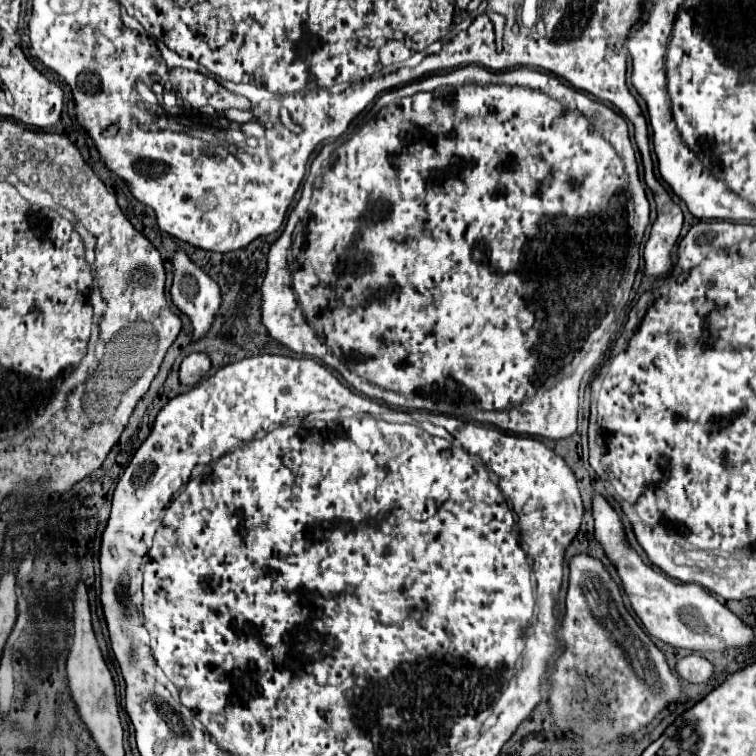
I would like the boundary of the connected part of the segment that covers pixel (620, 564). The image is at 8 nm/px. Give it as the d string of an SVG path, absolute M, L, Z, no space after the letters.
M592 495L594 513L594 535L606 551L606 557L616 567L630 605L650 637L656 637L672 647L690 651L724 651L728 647L748 647L754 639L754 631L742 623L728 607L724 607L714 595L706 593L704 587L692 583L676 583L668 575L654 571L642 557L628 545L624 525L614 507L600 495Z

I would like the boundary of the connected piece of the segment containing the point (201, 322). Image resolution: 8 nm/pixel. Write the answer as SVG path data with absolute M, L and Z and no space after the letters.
M176 251L174 253L174 283L172 283L170 295L172 295L172 303L176 305L176 309L190 317L192 341L200 341L210 331L210 327L216 319L216 313L222 305L222 295L220 295L218 283L214 279L210 279L200 267L196 267L184 251Z

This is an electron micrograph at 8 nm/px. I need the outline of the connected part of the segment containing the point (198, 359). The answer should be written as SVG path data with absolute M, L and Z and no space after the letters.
M190 353L180 365L180 383L194 387L200 383L202 375L210 369L210 359L206 353Z

